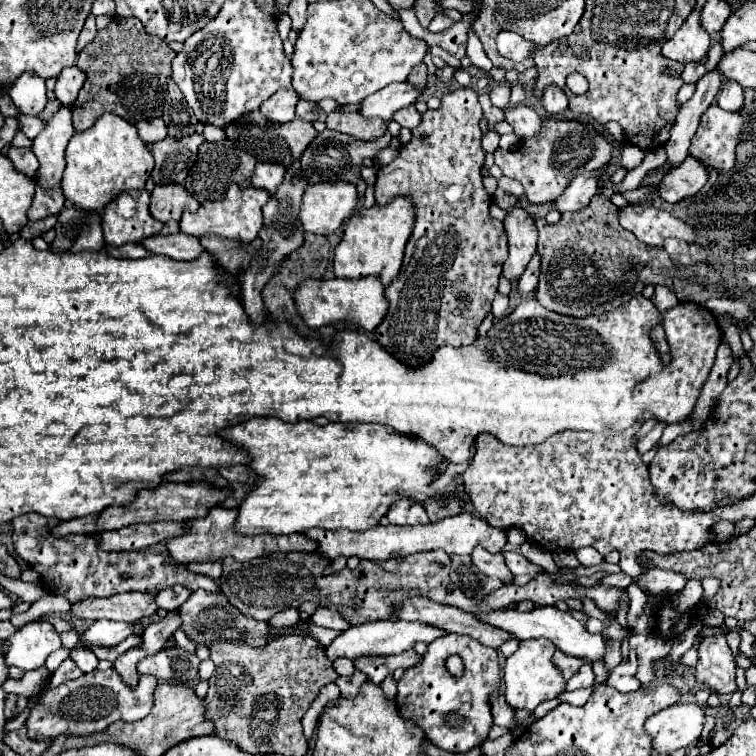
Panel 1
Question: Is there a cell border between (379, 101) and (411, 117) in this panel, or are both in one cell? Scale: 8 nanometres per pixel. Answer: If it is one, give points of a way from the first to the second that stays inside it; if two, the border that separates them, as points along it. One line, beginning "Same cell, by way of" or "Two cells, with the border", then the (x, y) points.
Two cells, with the border (392, 120), (394, 112), (397, 112), (398, 110), (405, 108), (406, 106), (414, 105)

